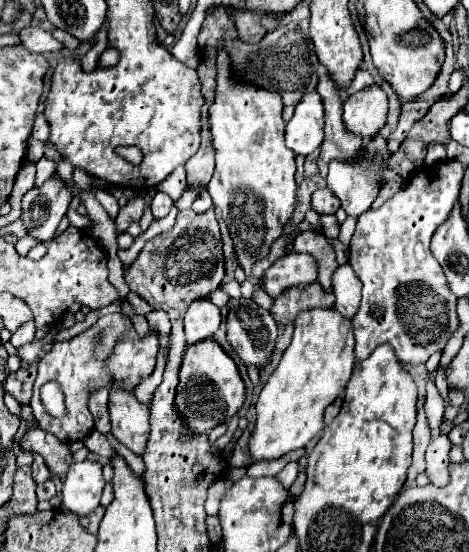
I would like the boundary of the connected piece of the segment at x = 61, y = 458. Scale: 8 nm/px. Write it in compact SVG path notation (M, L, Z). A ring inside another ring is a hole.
M23 406L21 418L25 418L29 422L29 432L21 438L19 446L25 450L39 452L45 458L47 468L55 476L63 478L73 464L73 452L69 450L69 446L65 442L61 442L59 438L51 436L49 432L43 432L41 428L33 428L33 412L29 406Z

